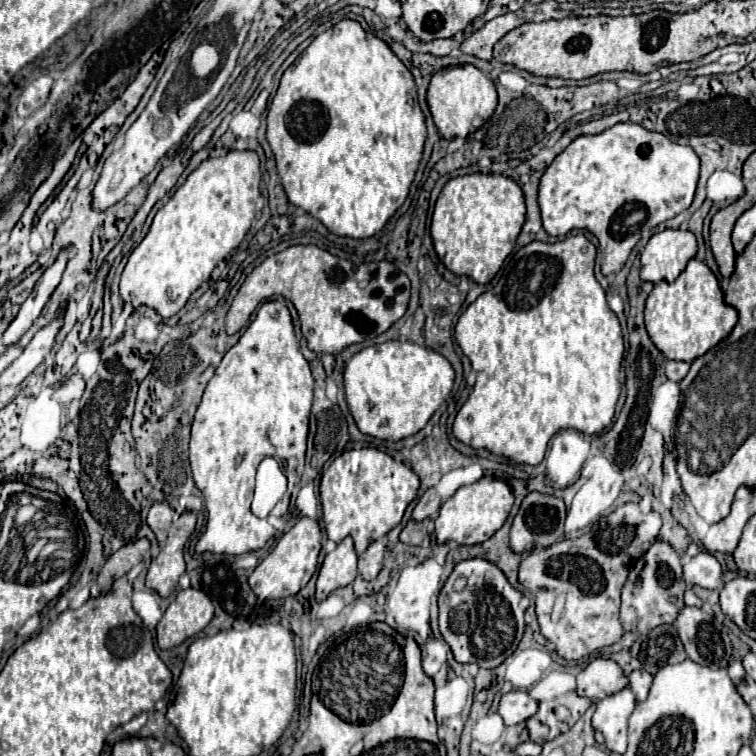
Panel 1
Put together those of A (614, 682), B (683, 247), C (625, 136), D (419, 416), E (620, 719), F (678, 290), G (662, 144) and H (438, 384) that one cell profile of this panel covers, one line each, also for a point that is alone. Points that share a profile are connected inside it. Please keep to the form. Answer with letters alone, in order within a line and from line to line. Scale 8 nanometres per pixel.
A
B
C G
D H
E
F

